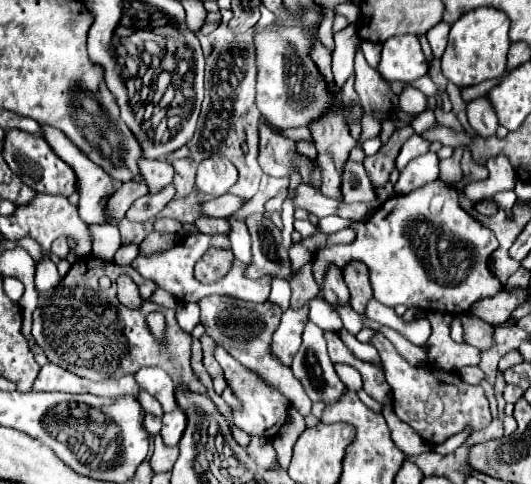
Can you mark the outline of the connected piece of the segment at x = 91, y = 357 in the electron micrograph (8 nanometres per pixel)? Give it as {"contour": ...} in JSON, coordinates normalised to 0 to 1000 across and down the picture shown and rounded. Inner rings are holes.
{"contour":[[[153,531],[107,593],[73,610],[73,630],[62,647],[62,696],[96,750],[160,783],[224,783],[232,775],[254,775],[269,758],[299,758],[311,762],[330,791],[345,787],[356,808],[386,812],[386,800],[363,775],[356,754],[360,696],[335,671],[330,640],[309,638],[277,622],[288,597],[288,581],[273,581],[250,552],[224,552],[183,531]],[[228,564],[239,564],[262,593],[269,630],[258,643],[239,638],[220,622],[217,585],[202,601],[190,601],[183,589],[190,568],[202,568],[209,581],[217,581]],[[281,647],[307,647],[313,655],[307,709],[299,709],[281,684]]]}

